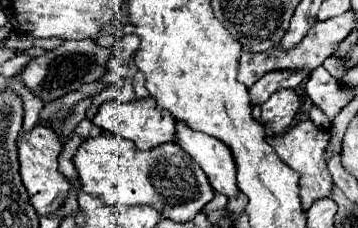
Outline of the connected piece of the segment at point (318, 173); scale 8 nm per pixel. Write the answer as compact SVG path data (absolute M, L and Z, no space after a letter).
M309 119L293 125L289 131L285 131L281 135L267 137L267 143L275 149L279 159L285 165L289 165L293 171L299 173L299 197L301 197L303 209L309 209L309 205L321 197L329 197L329 189L331 189L333 181L329 177L329 171L327 171L325 159L323 159L323 153L327 151L327 145L329 145L329 139L331 139L329 131L317 129Z

